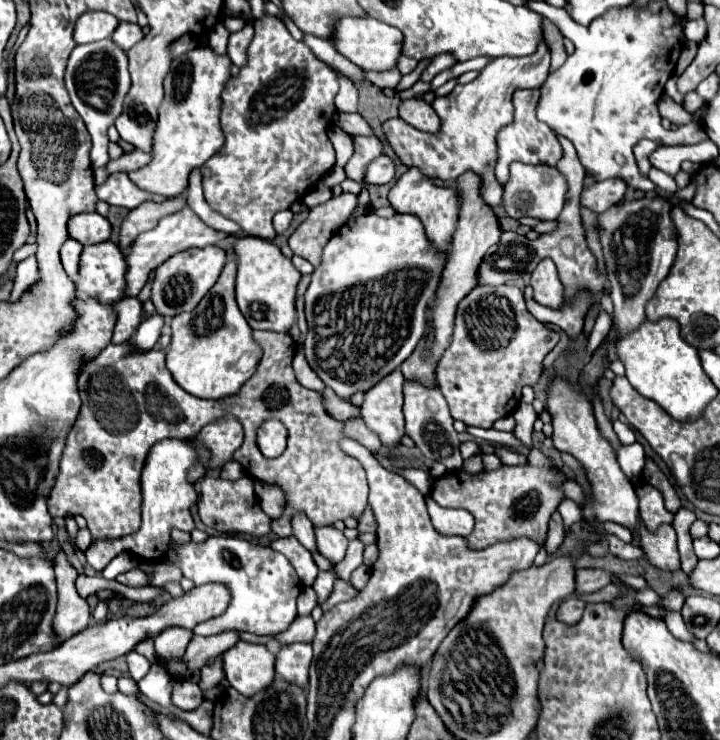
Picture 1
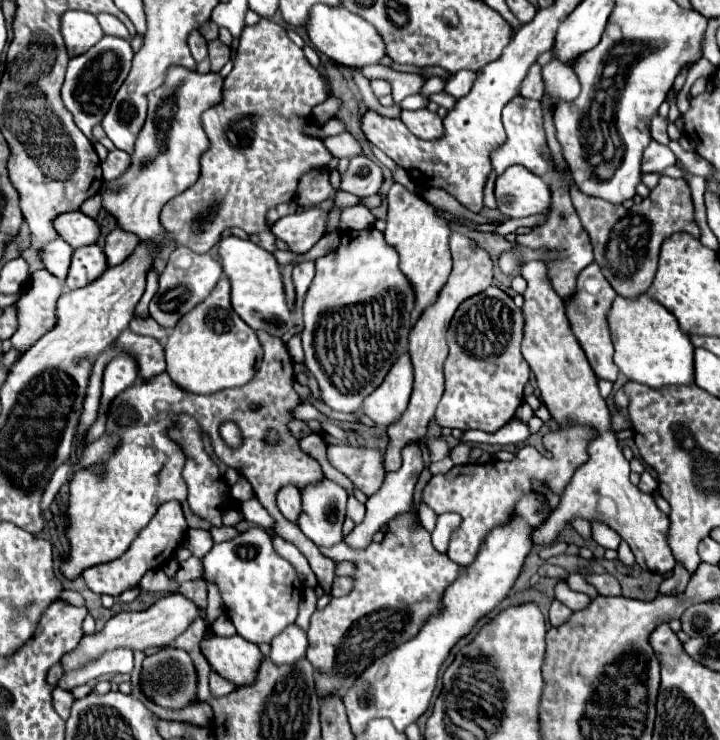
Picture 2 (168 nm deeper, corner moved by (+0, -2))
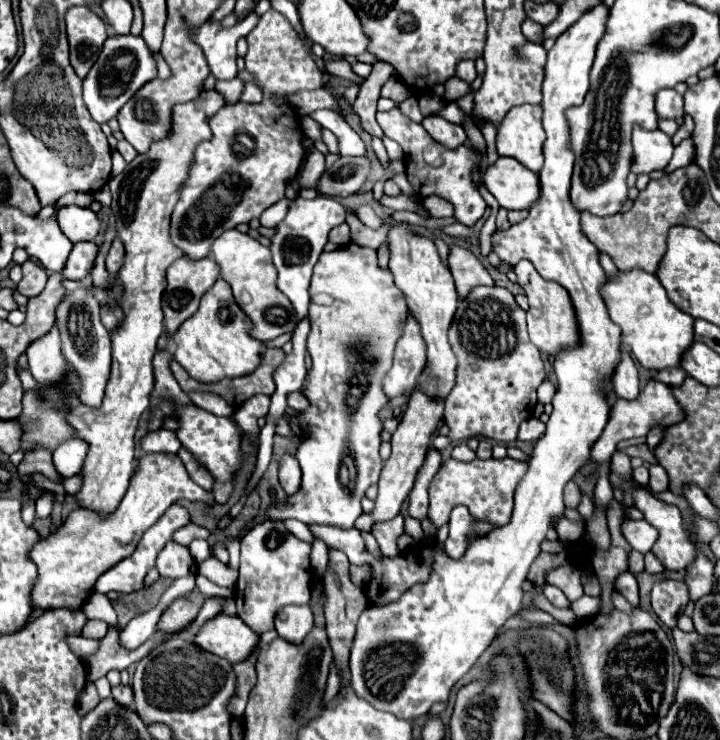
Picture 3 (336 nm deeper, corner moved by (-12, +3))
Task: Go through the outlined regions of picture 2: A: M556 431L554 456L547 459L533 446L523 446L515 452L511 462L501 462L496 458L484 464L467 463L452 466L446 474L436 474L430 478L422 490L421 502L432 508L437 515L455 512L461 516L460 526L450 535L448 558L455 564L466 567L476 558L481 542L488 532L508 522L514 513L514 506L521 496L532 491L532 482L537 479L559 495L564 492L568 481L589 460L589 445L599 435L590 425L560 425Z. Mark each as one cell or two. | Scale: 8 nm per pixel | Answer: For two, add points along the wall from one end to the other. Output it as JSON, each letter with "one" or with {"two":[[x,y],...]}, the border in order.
{"A":"one"}

